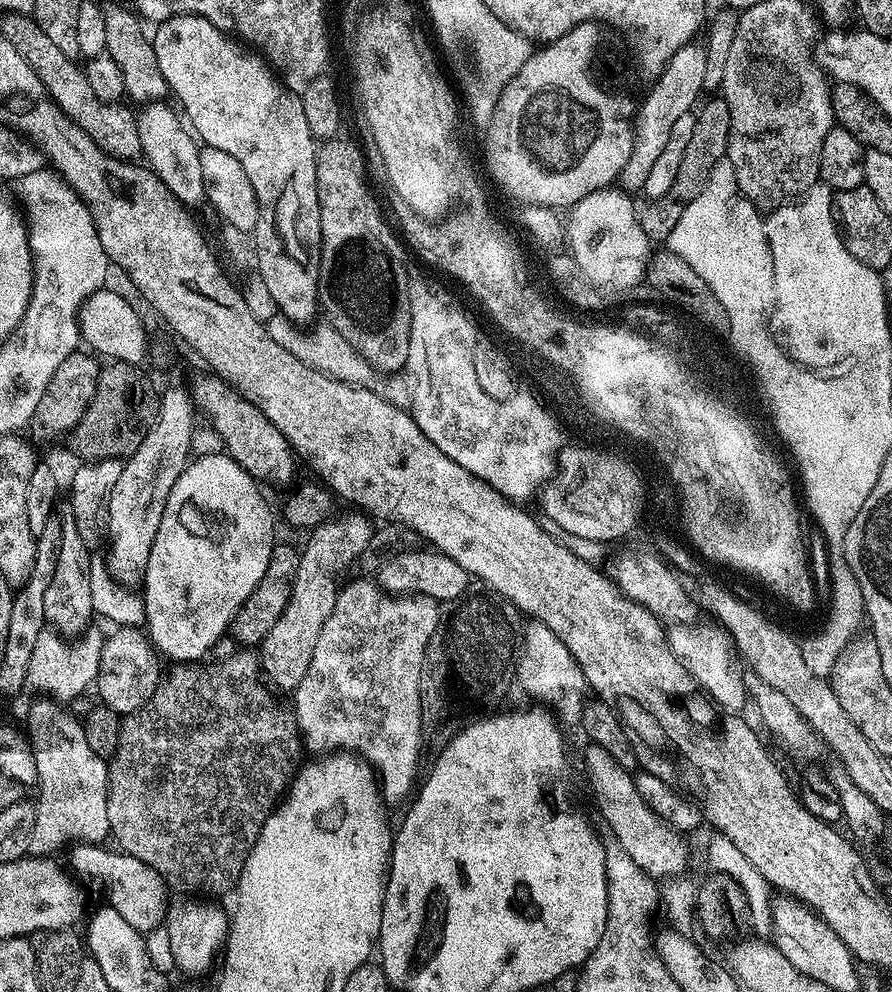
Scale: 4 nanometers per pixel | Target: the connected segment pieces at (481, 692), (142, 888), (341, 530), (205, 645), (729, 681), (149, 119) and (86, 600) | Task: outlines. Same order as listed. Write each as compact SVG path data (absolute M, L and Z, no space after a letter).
M472 596L461 599L459 603L455 605L456 608L452 613L445 615L441 619L440 624L434 630L434 634L430 638L428 643L428 649L424 655L424 665L422 666L422 678L420 679L420 738L425 749L433 748L433 753L439 754L443 748L448 745L451 740L463 730L467 728L469 724L475 724L477 720L489 715L500 704L500 699L508 692L508 687L514 684L516 680L516 665L520 659L521 647L522 647L522 628L521 625L516 625L516 619L518 619L518 613L511 604L507 602L501 602L499 599L491 598L487 600L484 596Z
M81 844L73 847L72 862L76 871L88 874L100 881L108 882L109 907L118 911L134 930L147 935L161 927L167 919L170 890L156 870L139 862L132 855L118 850L106 850L103 845Z
M359 510L344 511L348 512L341 516L333 515L307 533L308 541L304 548L299 549L300 561L286 610L282 618L274 622L274 630L266 634L264 643L259 645L258 651L266 662L268 679L278 686L289 685L295 690L310 670L310 658L314 658L318 634L322 634L322 626L326 626L326 618L330 618L336 594L342 587L340 575L351 569L372 537L374 524L365 513Z
M223 451L195 457L184 467L178 482L174 482L142 581L146 635L163 657L170 656L174 662L203 661L207 657L204 655L231 629L232 619L246 598L254 594L254 586L262 582L278 537L272 508L260 488L257 480Z
M673 623L667 629L668 645L674 654L690 670L690 674L700 683L700 687L708 693L712 703L728 714L740 714L745 710L744 703L749 703L746 668L733 647L733 640L724 628L712 624Z
M148 102L141 108L144 109L139 109L136 121L140 150L143 157L148 158L147 165L185 206L203 205L206 197L198 144L193 133L186 127L181 113L175 107L172 109L168 102Z
M65 515L62 521L64 526L58 562L54 568L54 578L50 578L50 586L46 586L46 621L60 636L80 638L88 631L94 620L90 594L94 552L86 546L86 542L82 542L78 534L78 526L74 526L72 515Z

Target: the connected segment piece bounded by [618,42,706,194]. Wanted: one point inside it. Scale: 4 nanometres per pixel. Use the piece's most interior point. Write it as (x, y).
(675, 91)

